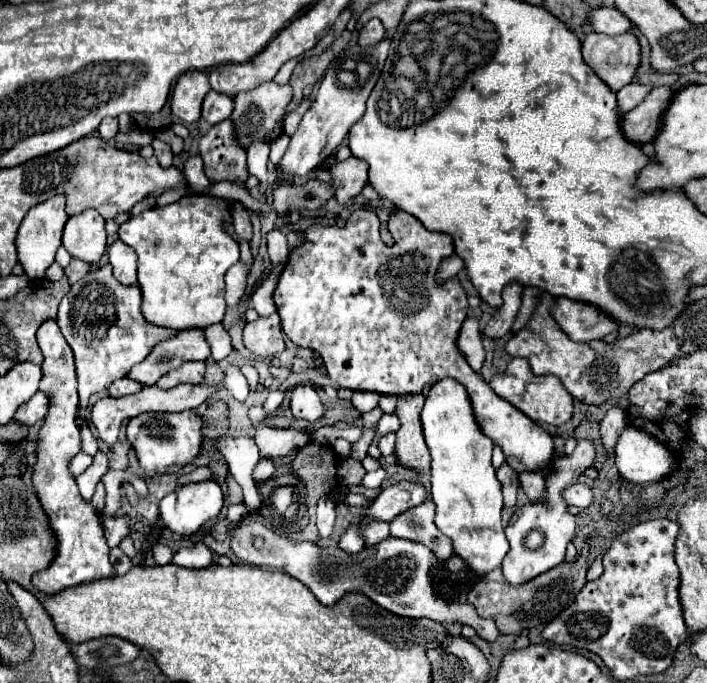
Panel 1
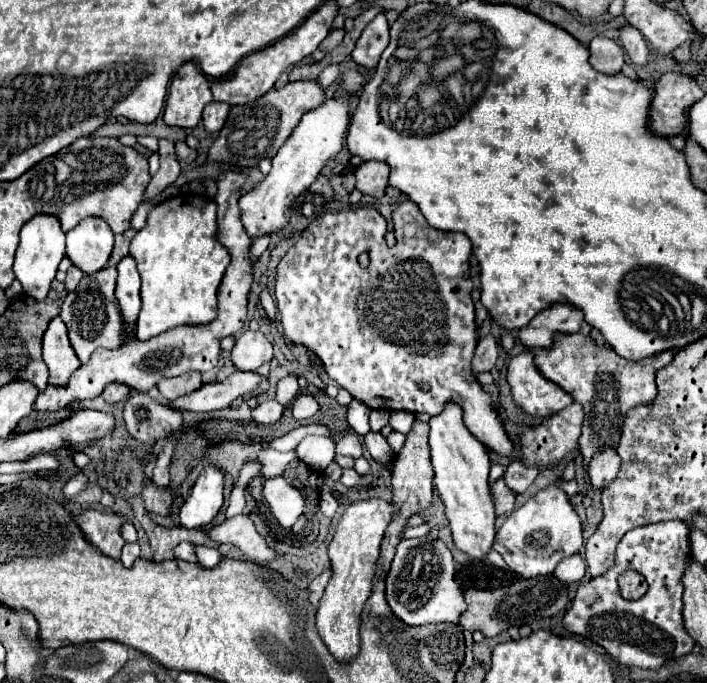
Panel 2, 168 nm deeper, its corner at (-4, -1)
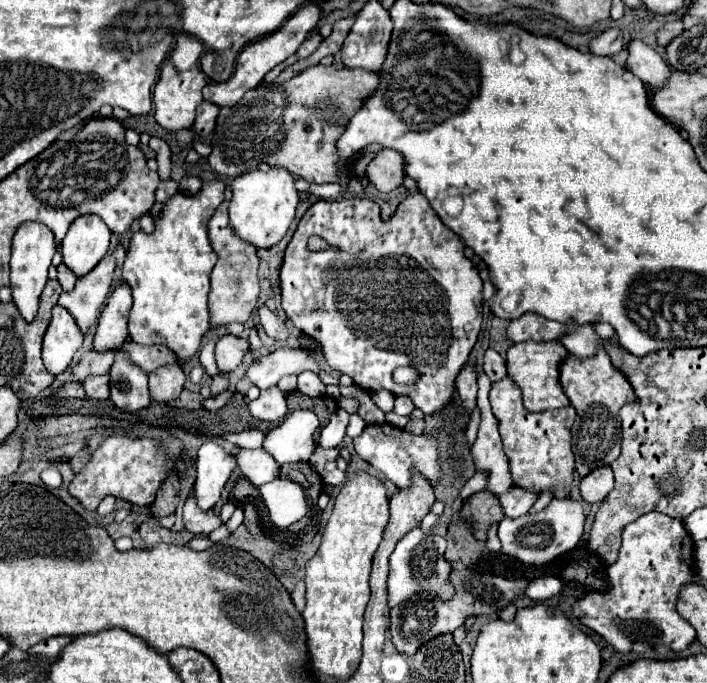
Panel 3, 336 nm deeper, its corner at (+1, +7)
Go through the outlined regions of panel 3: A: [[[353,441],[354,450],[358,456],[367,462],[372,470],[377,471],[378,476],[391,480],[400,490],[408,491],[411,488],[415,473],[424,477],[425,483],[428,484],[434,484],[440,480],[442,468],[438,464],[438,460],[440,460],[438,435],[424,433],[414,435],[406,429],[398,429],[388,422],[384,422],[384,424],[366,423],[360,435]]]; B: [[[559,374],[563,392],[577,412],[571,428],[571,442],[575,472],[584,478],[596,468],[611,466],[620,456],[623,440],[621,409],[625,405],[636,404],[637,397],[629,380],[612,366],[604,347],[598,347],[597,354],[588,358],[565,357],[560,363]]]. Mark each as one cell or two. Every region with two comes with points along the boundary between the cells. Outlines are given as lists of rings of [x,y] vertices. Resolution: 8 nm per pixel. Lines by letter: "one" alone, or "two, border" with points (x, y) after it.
A: one
B: one

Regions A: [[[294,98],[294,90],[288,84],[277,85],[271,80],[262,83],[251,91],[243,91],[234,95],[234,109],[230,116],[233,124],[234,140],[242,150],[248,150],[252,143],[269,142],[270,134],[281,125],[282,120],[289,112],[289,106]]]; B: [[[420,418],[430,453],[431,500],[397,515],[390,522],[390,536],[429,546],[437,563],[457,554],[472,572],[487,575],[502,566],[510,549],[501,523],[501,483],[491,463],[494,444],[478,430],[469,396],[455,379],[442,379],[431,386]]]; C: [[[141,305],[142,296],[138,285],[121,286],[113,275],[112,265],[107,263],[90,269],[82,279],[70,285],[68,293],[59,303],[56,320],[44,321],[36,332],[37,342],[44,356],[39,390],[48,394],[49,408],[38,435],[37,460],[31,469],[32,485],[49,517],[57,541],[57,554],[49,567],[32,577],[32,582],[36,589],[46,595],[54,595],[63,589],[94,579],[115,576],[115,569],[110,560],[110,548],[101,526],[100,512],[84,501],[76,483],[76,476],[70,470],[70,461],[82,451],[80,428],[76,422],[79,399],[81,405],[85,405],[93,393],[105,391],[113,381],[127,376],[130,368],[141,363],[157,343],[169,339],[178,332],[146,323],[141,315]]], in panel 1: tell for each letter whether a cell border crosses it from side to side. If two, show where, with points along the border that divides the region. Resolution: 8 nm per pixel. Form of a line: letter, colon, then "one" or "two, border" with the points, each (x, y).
A: one
B: two, border (431, 500), (435, 507), (434, 524), (450, 541), (454, 553)
C: two, border (56, 320), (56, 325), (72, 352), (78, 399)

